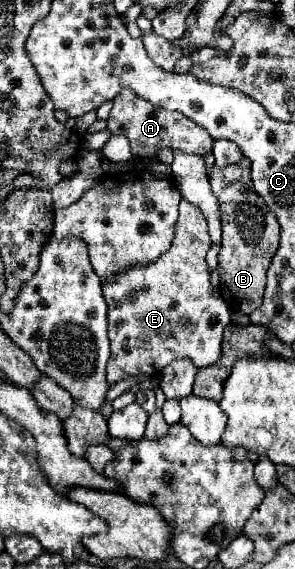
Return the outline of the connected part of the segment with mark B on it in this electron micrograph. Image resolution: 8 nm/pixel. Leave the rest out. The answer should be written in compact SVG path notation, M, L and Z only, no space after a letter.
M239 164L227 168L213 168L209 184L219 200L223 242L219 252L219 290L229 308L241 314L251 314L261 306L265 290L265 274L271 258L279 246L279 222L267 208L265 200L253 190L251 174Z

